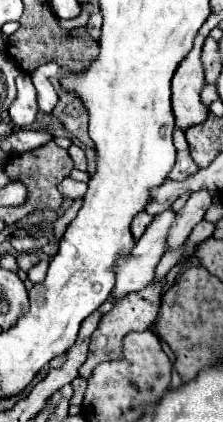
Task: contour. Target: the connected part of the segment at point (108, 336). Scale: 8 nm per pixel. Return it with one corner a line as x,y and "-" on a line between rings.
166,279
152,281
148,287
144,287
140,291
134,291
132,295
124,295
124,297
116,297
114,299
114,309
110,313
106,313
104,319
100,319
96,331
92,333
88,359
80,367
80,377
88,379
98,363
116,359
120,355
120,345
122,345
122,339
124,339
126,333
130,333
130,331
144,331
144,329
150,327
150,323
154,323
154,319
158,315
158,309
160,309
160,293
162,293
164,285
166,285

